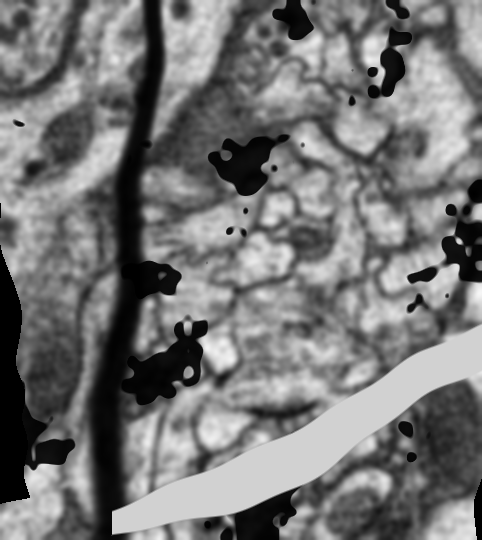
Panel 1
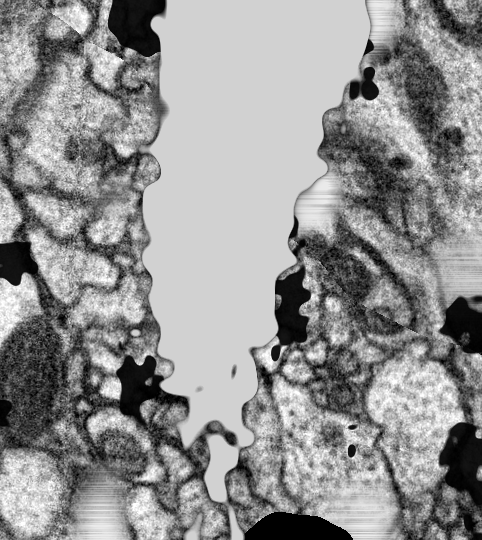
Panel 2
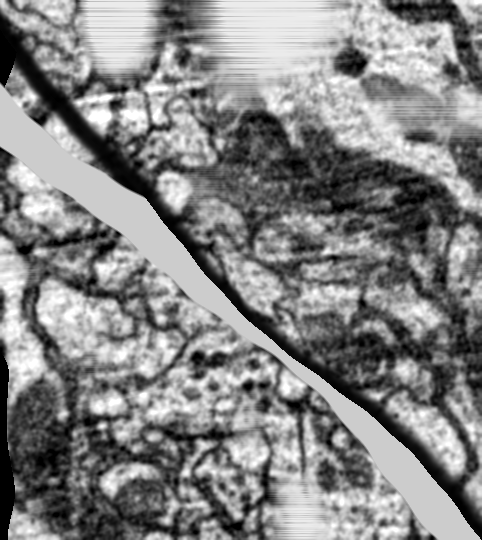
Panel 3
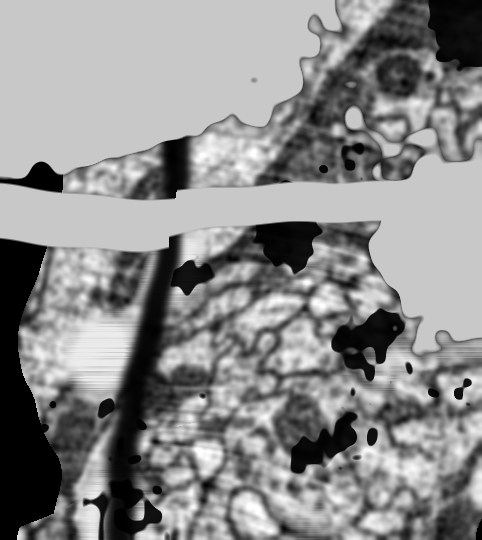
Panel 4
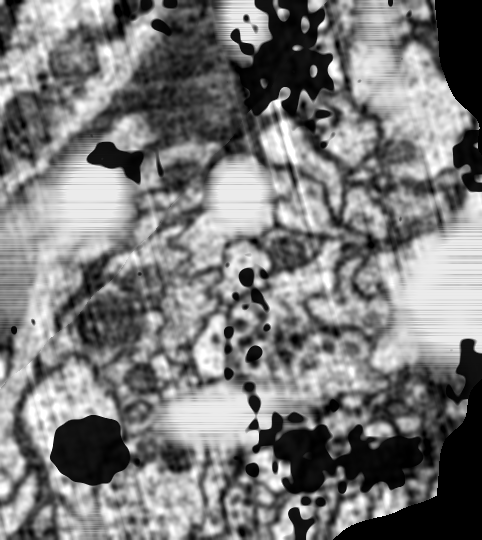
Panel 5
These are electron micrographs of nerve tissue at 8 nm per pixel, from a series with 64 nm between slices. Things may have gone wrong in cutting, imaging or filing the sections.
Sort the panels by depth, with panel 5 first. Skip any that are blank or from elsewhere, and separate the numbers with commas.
5, 3, 1, 2, 4

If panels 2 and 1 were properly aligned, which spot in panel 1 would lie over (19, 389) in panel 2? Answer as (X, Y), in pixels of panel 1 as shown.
(461, 441)

